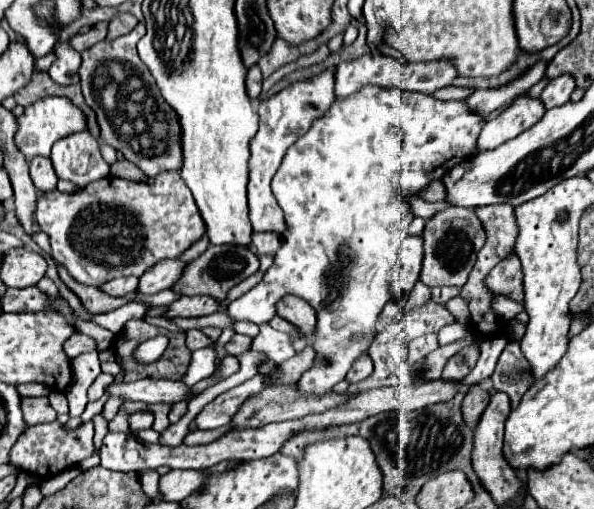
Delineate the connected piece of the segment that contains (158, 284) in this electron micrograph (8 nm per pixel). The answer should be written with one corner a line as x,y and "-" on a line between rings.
166,259
162,263
156,263
154,267
150,267
150,271
146,271
146,275
140,277
136,293
154,295
170,289
170,283
174,283
174,279
178,279
178,275
182,273
182,267
184,263
178,259

